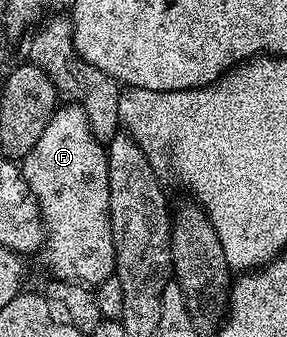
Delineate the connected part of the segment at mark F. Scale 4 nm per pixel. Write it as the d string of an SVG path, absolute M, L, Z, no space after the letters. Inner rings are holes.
M65 103L57 107L50 118L42 138L38 138L34 150L22 161L24 180L40 207L40 216L44 219L44 246L42 257L48 263L51 275L57 280L73 280L76 284L96 286L115 273L116 247L112 241L112 223L104 220L104 196L110 198L108 181L108 150L94 134L86 112L80 104Z

